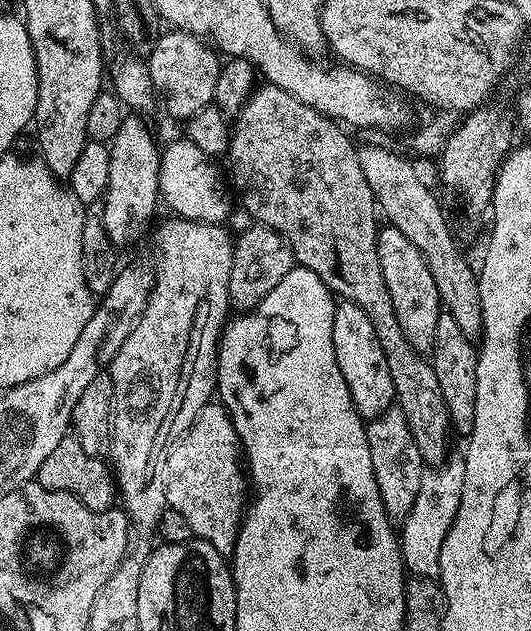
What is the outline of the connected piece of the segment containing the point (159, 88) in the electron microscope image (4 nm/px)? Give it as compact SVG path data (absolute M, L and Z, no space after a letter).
M170 28L158 37L158 43L148 52L151 84L161 105L162 102L166 105L166 110L172 117L189 120L196 112L213 103L220 69L220 61L218 62L217 57L219 58L219 55L203 39L197 38L194 34L187 34L185 30Z

